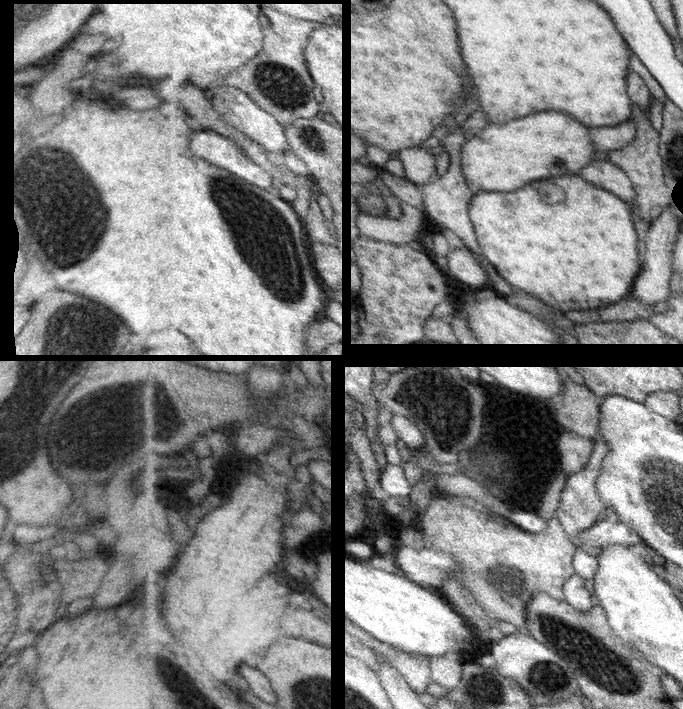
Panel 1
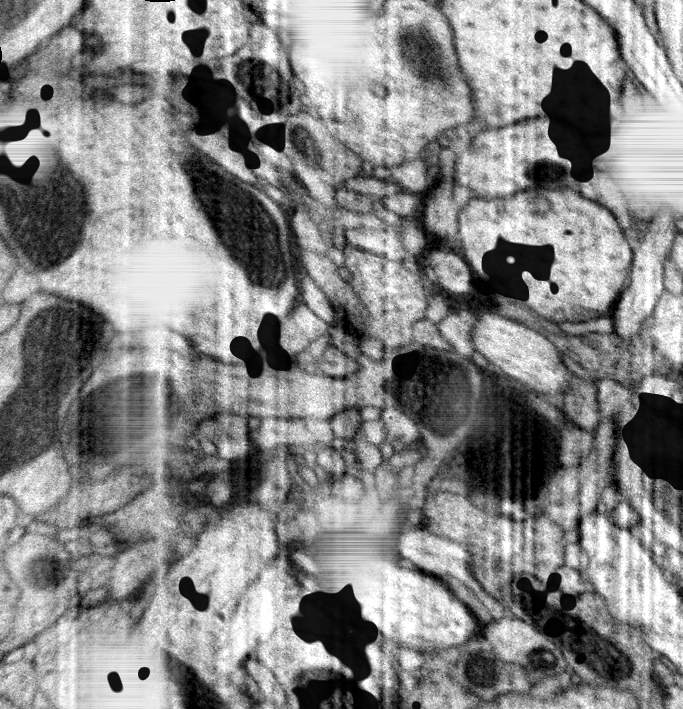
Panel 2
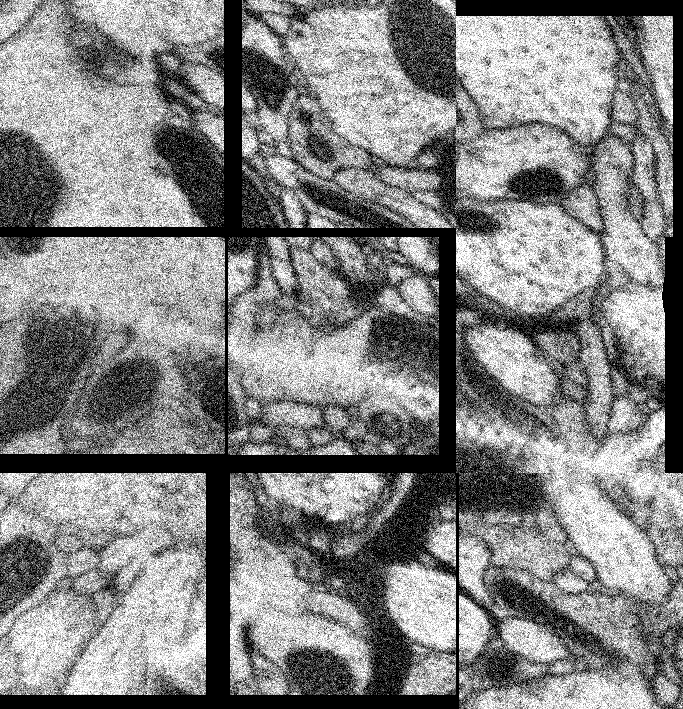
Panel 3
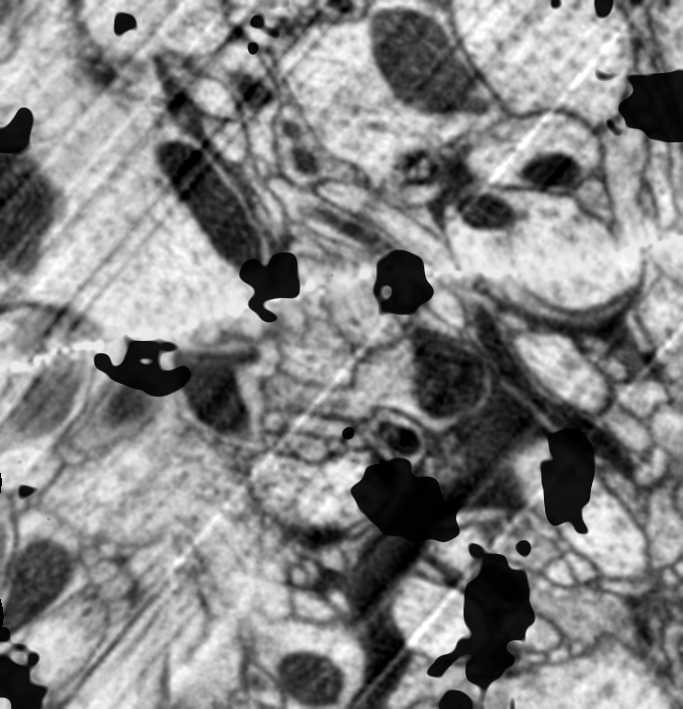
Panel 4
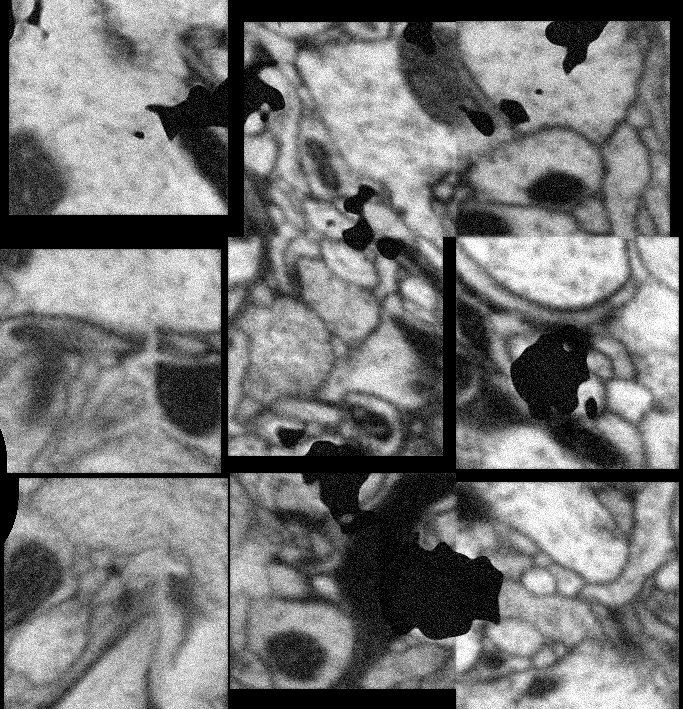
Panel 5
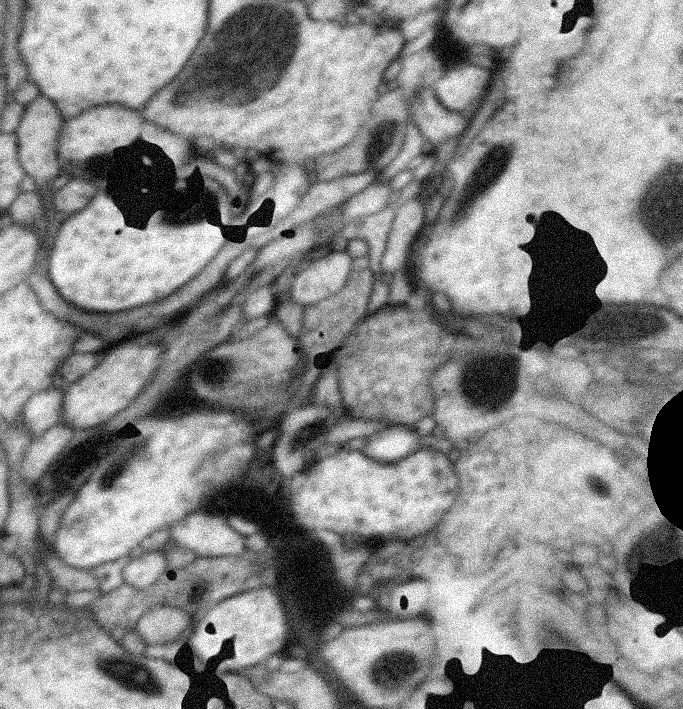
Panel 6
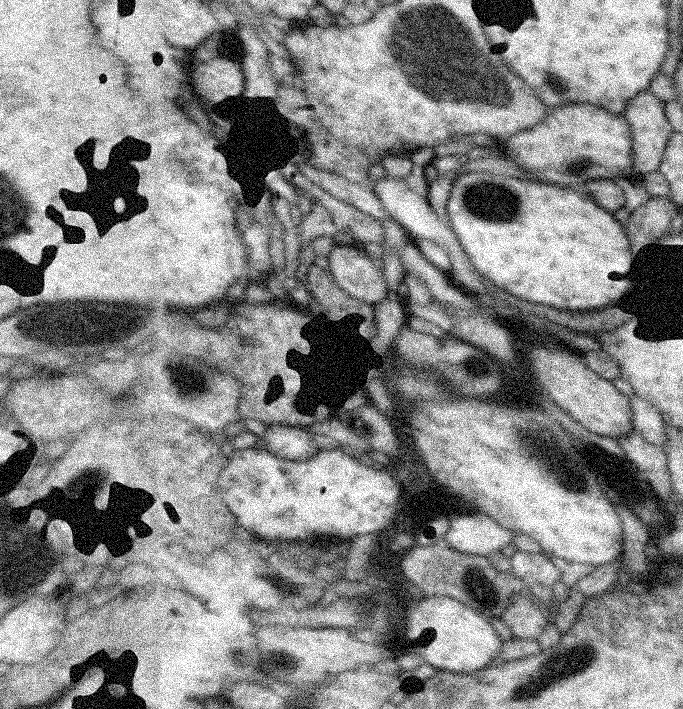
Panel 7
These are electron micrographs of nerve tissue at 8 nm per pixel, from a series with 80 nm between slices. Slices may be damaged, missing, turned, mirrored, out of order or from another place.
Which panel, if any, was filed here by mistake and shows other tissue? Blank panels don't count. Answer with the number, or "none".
none

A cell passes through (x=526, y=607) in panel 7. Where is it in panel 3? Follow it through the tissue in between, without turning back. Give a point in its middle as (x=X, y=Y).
(x=538, y=644)

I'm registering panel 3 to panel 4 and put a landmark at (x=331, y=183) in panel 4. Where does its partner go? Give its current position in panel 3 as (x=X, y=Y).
(x=345, y=169)

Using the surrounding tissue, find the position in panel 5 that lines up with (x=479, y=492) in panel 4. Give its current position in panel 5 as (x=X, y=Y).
(x=464, y=502)

